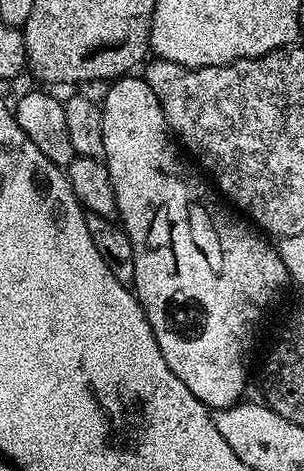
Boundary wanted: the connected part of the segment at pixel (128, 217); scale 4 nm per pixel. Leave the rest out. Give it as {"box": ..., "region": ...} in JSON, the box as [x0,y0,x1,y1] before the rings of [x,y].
{"box":[101,75,288,410],"region":[[[124,75],[118,78],[104,93],[101,102],[103,110],[102,160],[107,163],[109,179],[113,183],[113,195],[117,199],[119,208],[118,220],[121,222],[121,228],[127,232],[133,243],[133,267],[135,268],[133,292],[139,298],[139,305],[143,308],[143,314],[146,315],[149,327],[157,339],[157,347],[161,347],[161,355],[165,359],[165,363],[169,363],[169,371],[173,371],[173,375],[177,375],[177,379],[181,379],[181,383],[185,383],[185,387],[189,387],[189,391],[193,391],[193,395],[197,395],[197,399],[201,399],[201,403],[207,406],[208,410],[228,409],[231,405],[240,404],[241,398],[244,396],[244,394],[242,395],[243,388],[247,385],[247,356],[251,353],[251,341],[247,338],[247,325],[257,324],[262,319],[263,312],[270,307],[271,300],[282,291],[283,284],[288,284],[287,267],[279,257],[278,248],[274,244],[270,245],[269,242],[262,241],[262,239],[267,239],[260,236],[254,228],[247,229],[248,222],[246,220],[238,221],[234,217],[236,214],[214,192],[211,194],[207,190],[208,182],[206,180],[203,182],[197,174],[191,173],[190,167],[179,158],[180,150],[173,140],[171,130],[167,128],[167,120],[161,111],[161,103],[157,99],[157,95],[153,95],[147,80],[142,76],[135,76]]]}

